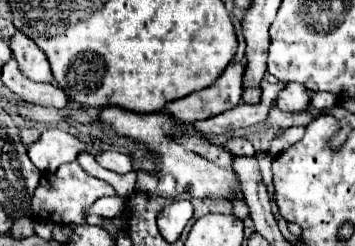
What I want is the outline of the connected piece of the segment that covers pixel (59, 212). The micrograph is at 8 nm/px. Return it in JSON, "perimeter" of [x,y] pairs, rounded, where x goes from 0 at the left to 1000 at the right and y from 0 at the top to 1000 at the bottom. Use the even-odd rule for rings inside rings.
{"perimeter":[[[208,650],[208,659],[192,659],[192,667],[169,675],[158,699],[124,707],[113,724],[113,748],[107,748],[101,780],[96,780],[96,870],[101,878],[130,878],[135,870],[141,902],[152,902],[152,911],[225,919],[225,911],[242,902],[242,862],[237,854],[248,837],[259,837],[282,797],[327,797],[327,772],[304,740],[254,715],[220,667],[220,650]]]}

